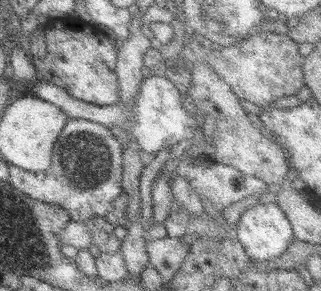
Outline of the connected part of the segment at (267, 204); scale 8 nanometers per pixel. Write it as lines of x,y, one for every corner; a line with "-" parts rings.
271,197
259,201
240,215
234,236
239,240
252,261
261,262
279,259
294,240
294,233
289,220

